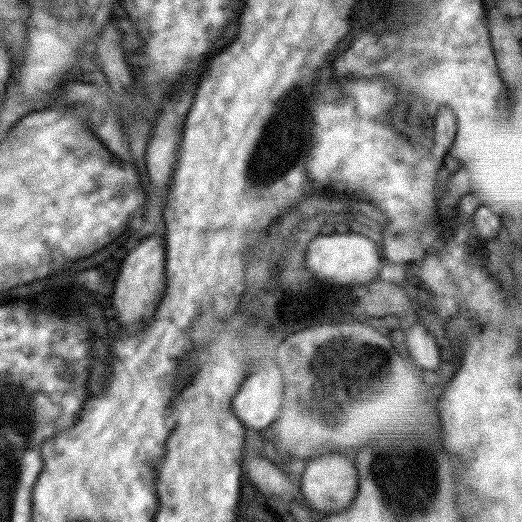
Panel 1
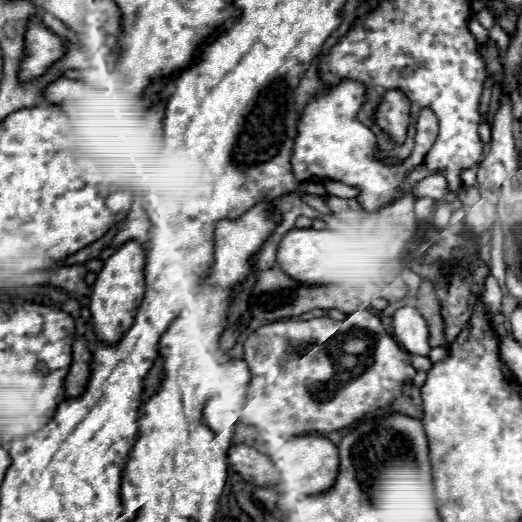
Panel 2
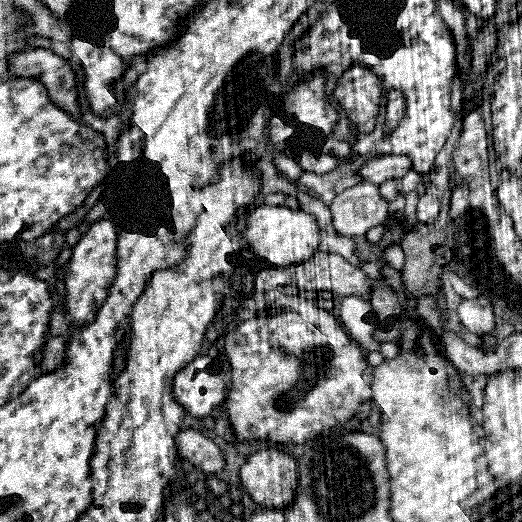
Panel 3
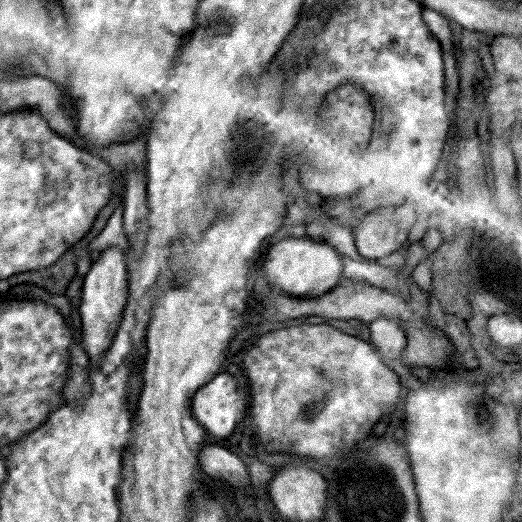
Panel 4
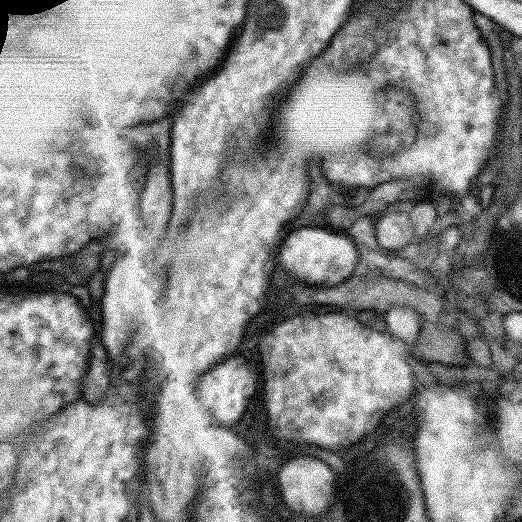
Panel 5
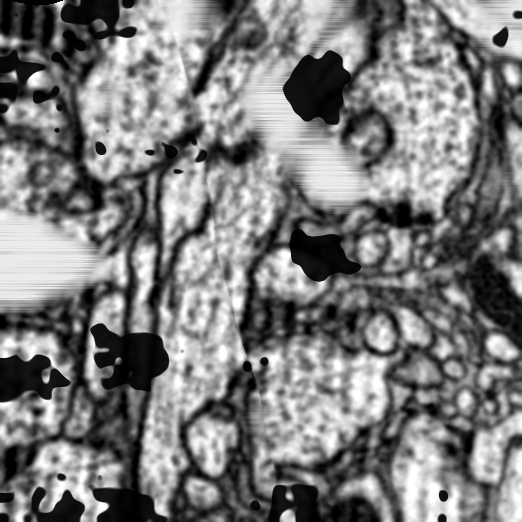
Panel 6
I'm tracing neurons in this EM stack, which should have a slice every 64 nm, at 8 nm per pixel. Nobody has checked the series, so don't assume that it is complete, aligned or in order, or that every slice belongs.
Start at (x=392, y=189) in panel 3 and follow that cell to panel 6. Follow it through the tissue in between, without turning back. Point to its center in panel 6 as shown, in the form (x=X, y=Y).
(x=401, y=236)

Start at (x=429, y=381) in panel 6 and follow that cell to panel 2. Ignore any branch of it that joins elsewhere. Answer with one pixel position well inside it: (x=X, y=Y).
(x=427, y=305)

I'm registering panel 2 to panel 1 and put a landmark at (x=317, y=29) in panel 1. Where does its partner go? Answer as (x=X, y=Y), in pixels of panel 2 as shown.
(x=305, y=22)

